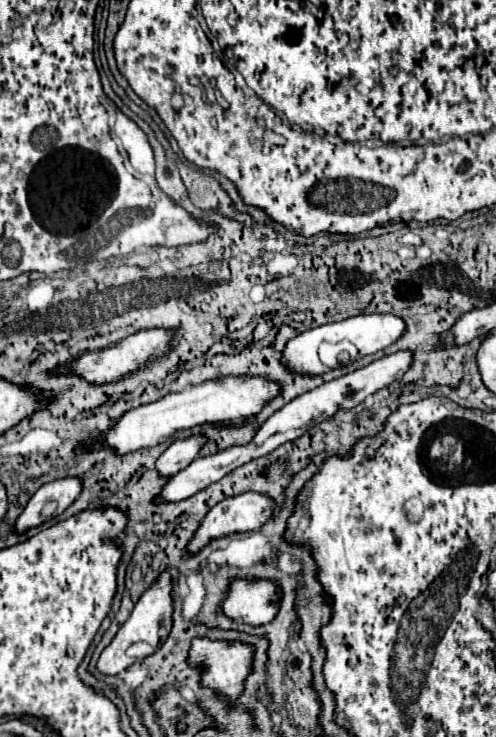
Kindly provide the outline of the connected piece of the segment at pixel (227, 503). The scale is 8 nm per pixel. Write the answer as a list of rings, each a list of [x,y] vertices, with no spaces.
[[[245,492],[239,496],[231,496],[227,500],[221,500],[219,504],[215,504],[215,508],[211,508],[211,512],[207,512],[207,516],[203,518],[203,524],[199,524],[199,532],[191,536],[191,544],[187,544],[187,554],[195,556],[195,552],[201,552],[211,540],[239,534],[239,532],[257,530],[271,516],[271,512],[273,512],[273,506],[269,498],[263,494],[255,494],[255,492]]]

